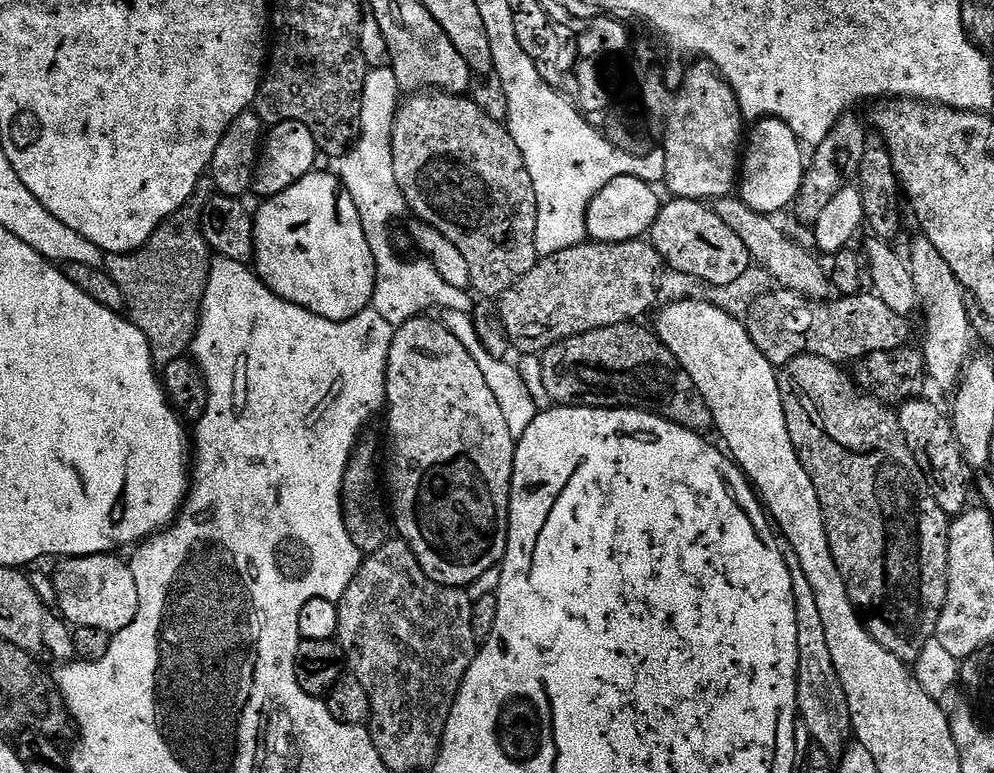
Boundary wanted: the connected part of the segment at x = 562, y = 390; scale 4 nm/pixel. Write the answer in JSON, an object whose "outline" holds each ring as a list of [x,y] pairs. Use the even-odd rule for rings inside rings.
{"outline":[[[629,322],[602,326],[552,344],[539,357],[540,380],[551,403],[565,408],[643,408],[691,432],[713,431],[710,406],[651,327]]]}

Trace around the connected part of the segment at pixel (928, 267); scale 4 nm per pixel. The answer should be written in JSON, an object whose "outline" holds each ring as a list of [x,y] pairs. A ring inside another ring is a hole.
{"outline":[[[922,234],[917,235],[912,249],[906,252],[906,263],[912,270],[916,299],[922,312],[924,308],[922,351],[927,379],[931,383],[933,380],[942,391],[951,393],[959,385],[966,361],[970,356],[968,351],[972,348],[972,340],[974,344],[969,301],[954,270],[946,266],[946,258],[942,258],[942,254],[934,250],[934,242],[930,242]]]}

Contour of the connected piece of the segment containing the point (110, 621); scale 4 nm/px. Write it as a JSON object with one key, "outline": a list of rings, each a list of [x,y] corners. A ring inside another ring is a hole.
{"outline":[[[116,554],[73,556],[57,563],[60,565],[52,580],[56,587],[55,607],[69,625],[93,627],[94,630],[115,634],[126,630],[126,626],[134,622],[138,614],[138,585],[134,582],[131,563],[118,557]]]}

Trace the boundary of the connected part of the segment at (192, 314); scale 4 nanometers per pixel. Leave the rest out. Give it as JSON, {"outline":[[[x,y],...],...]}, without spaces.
{"outline":[[[189,202],[172,216],[167,216],[154,230],[154,234],[140,248],[132,252],[117,252],[106,260],[106,271],[118,286],[122,286],[127,319],[132,321],[148,339],[152,363],[163,366],[174,358],[185,355],[192,347],[196,327],[200,324],[200,307],[206,294],[206,282],[214,256],[200,229],[201,205]]]}

